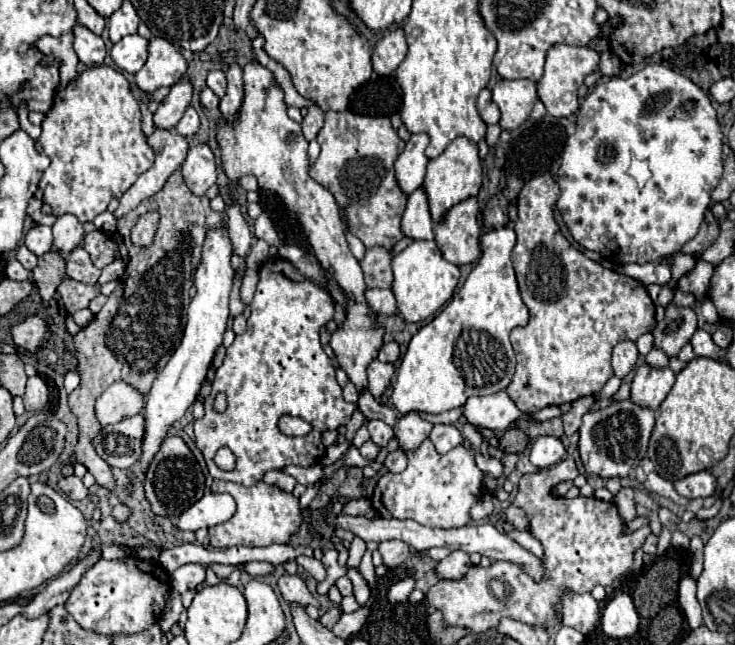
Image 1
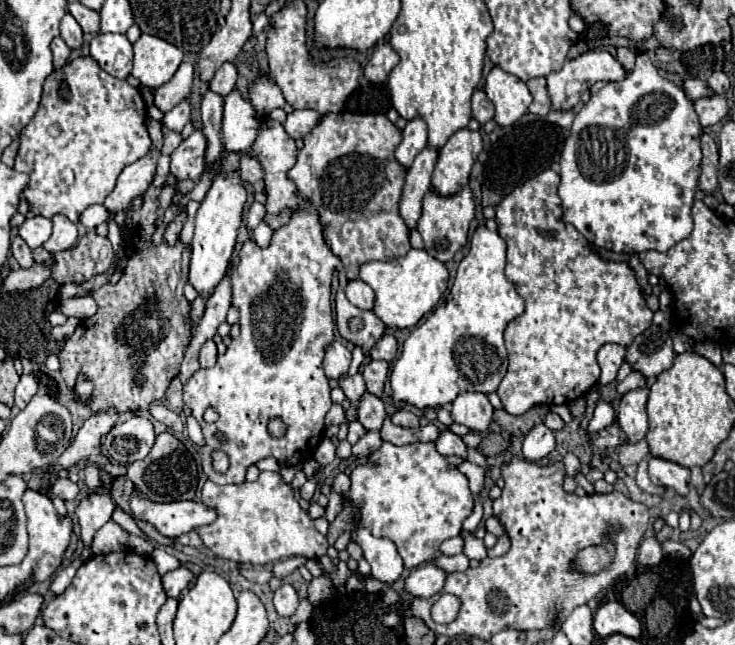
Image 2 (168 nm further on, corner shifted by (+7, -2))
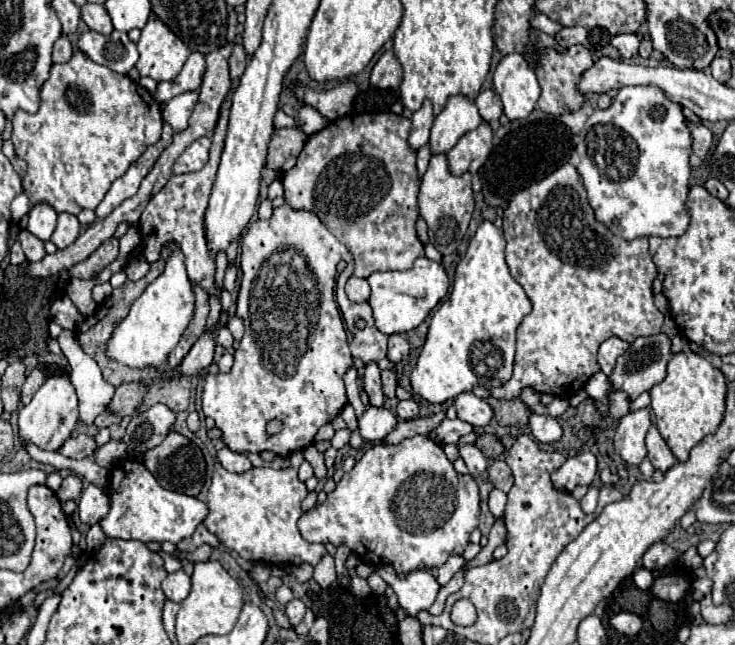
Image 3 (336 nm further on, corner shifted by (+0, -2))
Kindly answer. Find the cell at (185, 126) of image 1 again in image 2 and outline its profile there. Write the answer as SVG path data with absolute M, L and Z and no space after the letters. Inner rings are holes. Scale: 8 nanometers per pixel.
M180 102L174 110L170 110L168 114L164 114L164 124L174 130L174 132L182 132L182 128L190 122L190 106L188 102Z

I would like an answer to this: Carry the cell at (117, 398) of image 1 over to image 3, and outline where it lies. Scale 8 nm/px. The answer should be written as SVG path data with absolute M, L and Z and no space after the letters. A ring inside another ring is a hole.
M79 434L75 438L69 438L61 448L59 452L67 458L75 458L75 460L81 460L81 458L87 458L87 456L93 456L95 454L95 440L89 438L87 434Z

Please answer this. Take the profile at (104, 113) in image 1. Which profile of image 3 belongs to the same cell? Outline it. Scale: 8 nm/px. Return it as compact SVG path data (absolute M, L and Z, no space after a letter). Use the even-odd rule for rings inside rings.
M75 52L65 64L53 64L49 80L41 86L41 106L35 114L17 110L13 116L15 154L27 162L27 174L23 178L23 188L31 200L37 204L41 200L49 202L57 212L79 214L83 208L95 210L103 200L109 184L121 176L147 146L161 138L161 106L151 96L149 90L133 82L125 74L117 74L101 64L95 64L83 52Z

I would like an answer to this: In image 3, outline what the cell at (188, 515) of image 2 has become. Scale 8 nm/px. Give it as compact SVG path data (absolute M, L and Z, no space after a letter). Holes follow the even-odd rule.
M121 460L111 468L109 482L109 512L99 520L101 530L107 538L141 540L141 542L179 542L195 532L195 528L205 520L207 506L181 492L165 490L157 484L155 476L137 460Z

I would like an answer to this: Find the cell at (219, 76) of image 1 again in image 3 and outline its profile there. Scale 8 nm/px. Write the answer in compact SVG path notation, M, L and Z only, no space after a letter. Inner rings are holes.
M235 44L233 54L229 58L229 68L231 68L231 80L233 82L237 82L239 76L245 72L245 66L247 66L247 54L245 54L241 44Z

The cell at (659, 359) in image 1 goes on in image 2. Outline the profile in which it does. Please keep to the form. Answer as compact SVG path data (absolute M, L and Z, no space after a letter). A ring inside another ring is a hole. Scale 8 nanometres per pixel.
M632 370L632 372L620 382L620 386L618 386L618 394L624 394L624 392L634 390L634 388L640 388L640 386L644 386L644 384L646 384L646 378L644 378L638 370Z

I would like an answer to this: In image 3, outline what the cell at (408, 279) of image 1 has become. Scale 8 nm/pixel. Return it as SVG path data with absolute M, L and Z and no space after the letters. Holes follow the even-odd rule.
M425 256L417 258L411 270L373 272L367 278L367 282L371 286L371 296L367 302L373 310L375 328L387 336L403 334L417 328L427 318L427 314L437 306L437 302L447 294L447 288L449 288L449 278L443 266Z

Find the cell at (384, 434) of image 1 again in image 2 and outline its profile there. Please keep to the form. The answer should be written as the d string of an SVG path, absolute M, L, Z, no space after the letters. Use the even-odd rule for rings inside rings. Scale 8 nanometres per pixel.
M364 394L358 408L358 422L366 430L380 430L384 418L386 418L386 410L384 410L382 400L372 394Z

